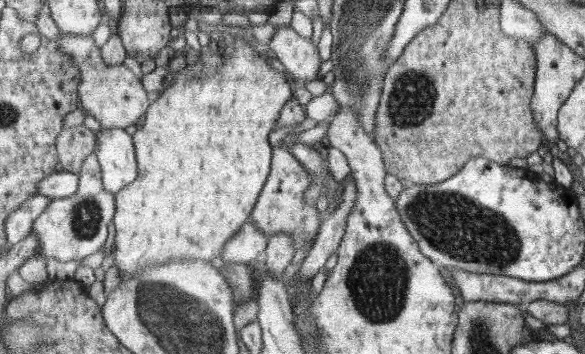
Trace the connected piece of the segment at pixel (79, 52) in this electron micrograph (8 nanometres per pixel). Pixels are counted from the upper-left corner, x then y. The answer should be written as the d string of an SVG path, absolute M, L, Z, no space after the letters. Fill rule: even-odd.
M60 32L57 46L60 51L72 55L76 66L80 67L79 95L81 106L85 113L96 118L104 129L125 129L135 126L140 116L147 114L150 108L150 98L146 88L142 87L142 80L123 63L114 67L104 62L102 48L96 46L94 36L80 36L80 34L66 34Z

